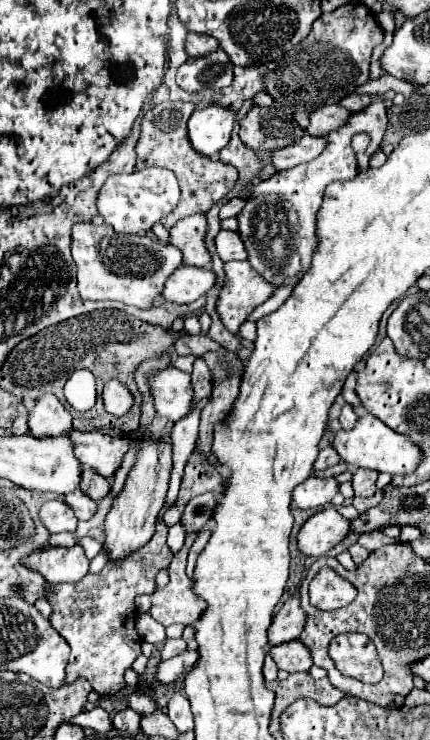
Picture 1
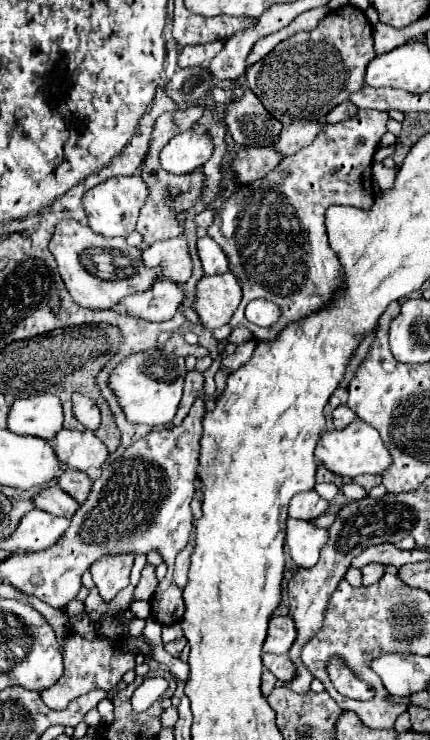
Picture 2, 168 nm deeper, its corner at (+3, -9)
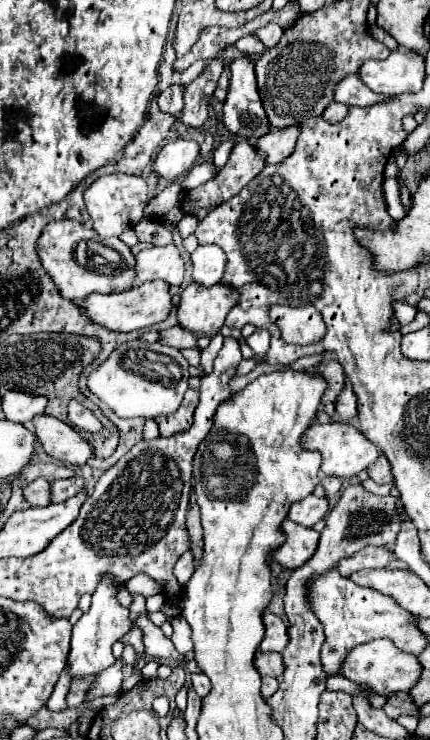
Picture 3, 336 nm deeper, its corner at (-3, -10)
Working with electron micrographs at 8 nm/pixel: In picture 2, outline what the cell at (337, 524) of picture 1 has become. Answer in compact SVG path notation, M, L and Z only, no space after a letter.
M288 519L286 543L290 549L290 557L298 567L314 567L326 541L328 529L320 529L312 521Z

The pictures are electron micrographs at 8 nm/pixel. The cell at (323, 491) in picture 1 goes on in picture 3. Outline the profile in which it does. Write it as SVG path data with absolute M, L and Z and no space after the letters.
M314 494L294 502L288 510L288 518L292 522L298 522L302 526L314 526L318 520L322 520L328 514L328 500L316 498Z

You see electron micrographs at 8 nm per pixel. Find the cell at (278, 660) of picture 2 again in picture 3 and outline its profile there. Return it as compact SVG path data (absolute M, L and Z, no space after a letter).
M256 652L254 666L256 666L256 670L258 670L260 676L280 678L282 672L284 672L282 654L278 654L278 652Z

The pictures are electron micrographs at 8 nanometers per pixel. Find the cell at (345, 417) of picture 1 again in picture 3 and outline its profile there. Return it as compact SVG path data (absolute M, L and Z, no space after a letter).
M344 386L334 404L336 404L336 414L342 420L354 418L356 416L356 394L354 394L352 386Z

